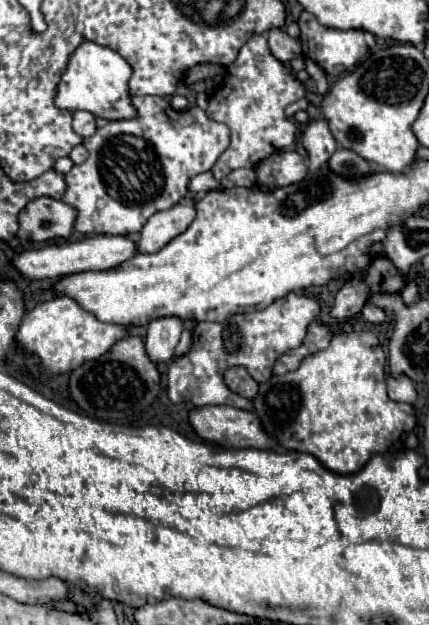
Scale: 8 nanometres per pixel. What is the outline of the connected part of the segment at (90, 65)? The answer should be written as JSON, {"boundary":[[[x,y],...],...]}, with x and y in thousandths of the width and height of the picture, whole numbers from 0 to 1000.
{"boundary":[[[198,66],[184,78],[166,88],[156,114],[142,123],[128,168],[156,178],[207,178],[231,190],[245,194],[282,194],[282,190],[315,190],[319,171],[310,168],[301,149],[301,126],[310,120],[305,104],[263,78]]]}

